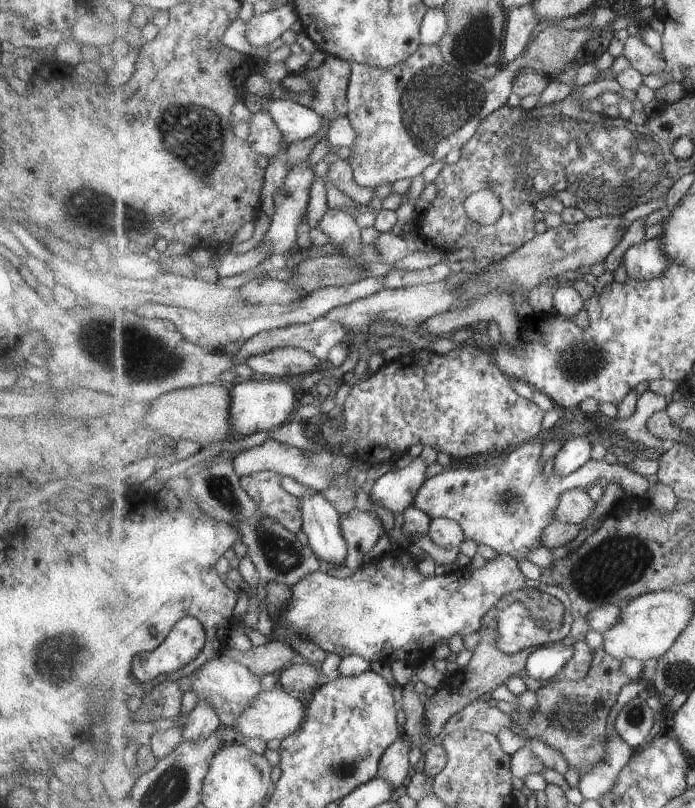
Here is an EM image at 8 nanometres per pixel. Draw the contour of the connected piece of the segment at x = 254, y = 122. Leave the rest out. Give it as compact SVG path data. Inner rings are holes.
M268 111L253 113L247 125L249 133L244 141L250 144L256 153L273 160L279 152L285 152L283 150L285 148L283 132L279 130L271 113Z

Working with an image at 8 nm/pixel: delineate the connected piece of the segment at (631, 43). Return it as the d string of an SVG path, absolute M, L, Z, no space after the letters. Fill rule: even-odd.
M640 36L628 37L622 54L631 67L640 67L645 75L661 75L665 72L665 54L662 51L655 52Z

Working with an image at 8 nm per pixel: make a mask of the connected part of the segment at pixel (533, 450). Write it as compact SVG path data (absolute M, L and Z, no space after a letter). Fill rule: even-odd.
M543 435L538 442L528 441L521 444L511 452L499 455L499 462L493 464L483 464L479 462L479 466L459 466L451 465L441 474L429 478L423 486L418 489L415 496L414 505L427 512L431 518L445 517L461 524L466 538L471 538L477 545L484 544L492 548L497 554L505 554L521 560L527 558L527 554L535 548L542 546L542 536L546 528L556 520L556 512L558 511L559 500L562 494L569 489L584 488L587 489L594 485L601 478L610 479L612 476L619 482L621 489L627 497L634 497L635 500L646 502L647 490L649 490L649 480L641 474L633 473L626 466L607 464L602 460L591 459L586 465L583 465L577 472L573 472L571 476L559 476L557 472L551 471L547 474L547 468L555 466L555 457L551 458L545 466L541 466L541 458L543 458L543 448L545 448L545 440L548 436Z

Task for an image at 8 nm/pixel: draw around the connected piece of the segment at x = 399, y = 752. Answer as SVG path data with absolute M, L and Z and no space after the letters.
M399 738L395 744L390 746L386 754L382 756L377 778L389 780L393 784L393 790L395 790L405 782L405 778L407 778L407 774L411 770L409 745L405 744L405 740Z

